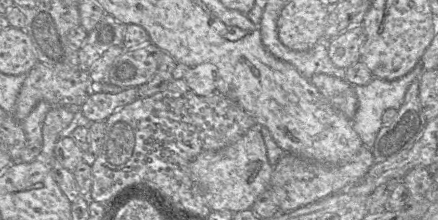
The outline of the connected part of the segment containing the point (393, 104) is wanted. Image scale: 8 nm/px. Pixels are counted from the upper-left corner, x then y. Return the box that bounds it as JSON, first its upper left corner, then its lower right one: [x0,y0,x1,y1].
[352,62,422,150]

